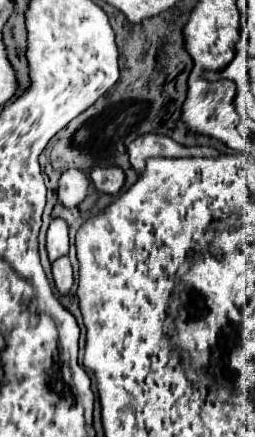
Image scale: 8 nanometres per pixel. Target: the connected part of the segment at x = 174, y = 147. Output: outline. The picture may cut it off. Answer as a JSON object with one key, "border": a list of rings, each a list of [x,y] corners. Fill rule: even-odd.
{"border":[[[142,134],[128,144],[130,162],[140,174],[152,156],[218,156],[212,146],[184,146],[166,134]]]}

